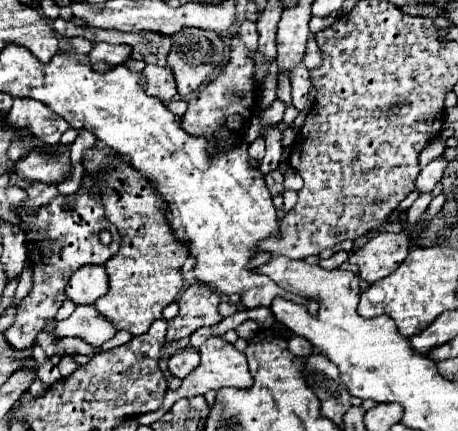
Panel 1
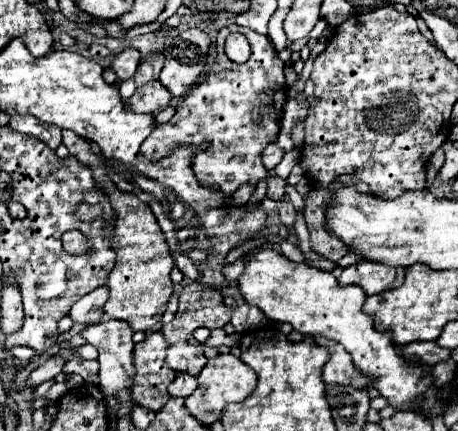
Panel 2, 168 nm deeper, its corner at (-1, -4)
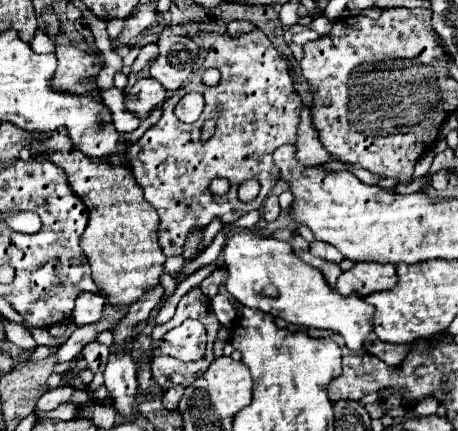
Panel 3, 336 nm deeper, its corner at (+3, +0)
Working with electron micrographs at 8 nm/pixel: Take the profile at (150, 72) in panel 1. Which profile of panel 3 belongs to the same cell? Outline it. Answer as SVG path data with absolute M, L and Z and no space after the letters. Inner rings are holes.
M152 77L138 79L132 87L124 91L124 109L138 117L144 117L152 109L160 107L166 99L166 89Z

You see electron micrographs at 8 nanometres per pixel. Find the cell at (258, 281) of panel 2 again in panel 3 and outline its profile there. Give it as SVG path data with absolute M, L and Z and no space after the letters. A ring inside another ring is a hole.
M250 231L234 233L228 237L224 247L224 265L228 269L228 293L250 309L260 309L274 317L282 317L298 327L316 327L340 333L350 351L362 351L366 337L374 331L374 305L366 303L358 293L340 295L326 283L318 269L292 253L290 243L276 241L274 237L260 237ZM268 285L278 289L278 297L268 297L262 293Z

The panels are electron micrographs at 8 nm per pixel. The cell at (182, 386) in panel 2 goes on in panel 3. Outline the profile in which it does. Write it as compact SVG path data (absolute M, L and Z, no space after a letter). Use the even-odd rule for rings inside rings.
M176 385L176 387L168 389L168 391L162 395L162 403L166 405L166 409L176 409L182 393L184 393L184 387L182 387L182 385Z

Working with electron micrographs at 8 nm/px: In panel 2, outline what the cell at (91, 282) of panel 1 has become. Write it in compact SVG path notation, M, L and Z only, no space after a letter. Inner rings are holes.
M98 287L94 289L92 293L80 297L72 309L70 309L70 319L74 323L84 323L84 325L90 325L90 323L100 323L102 317L104 317L104 303L108 299L108 289L106 287Z

